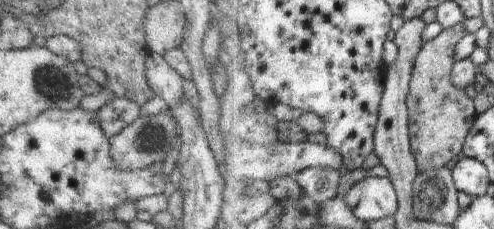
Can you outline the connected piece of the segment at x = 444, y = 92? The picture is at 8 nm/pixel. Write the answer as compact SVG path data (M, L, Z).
M464 23L445 29L437 38L423 45L415 63L408 105L413 152L421 174L445 168L455 156L463 154L467 137L478 118L475 100L452 79L452 70L458 61L457 46L467 33Z

